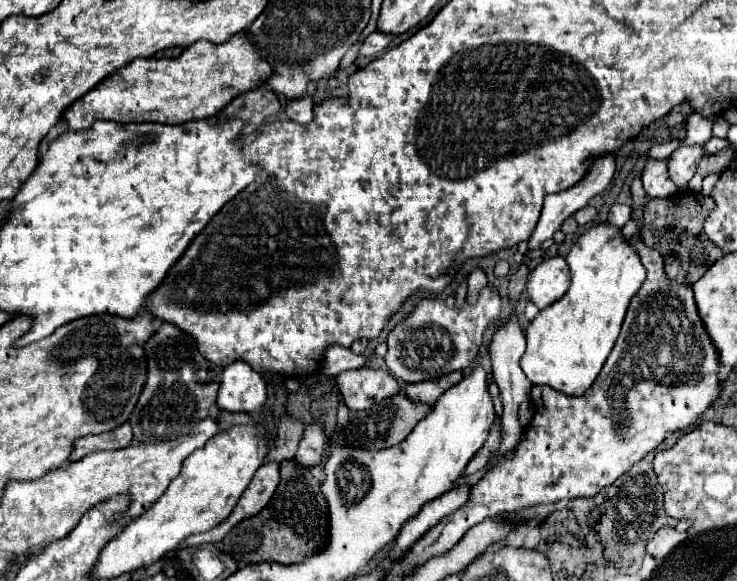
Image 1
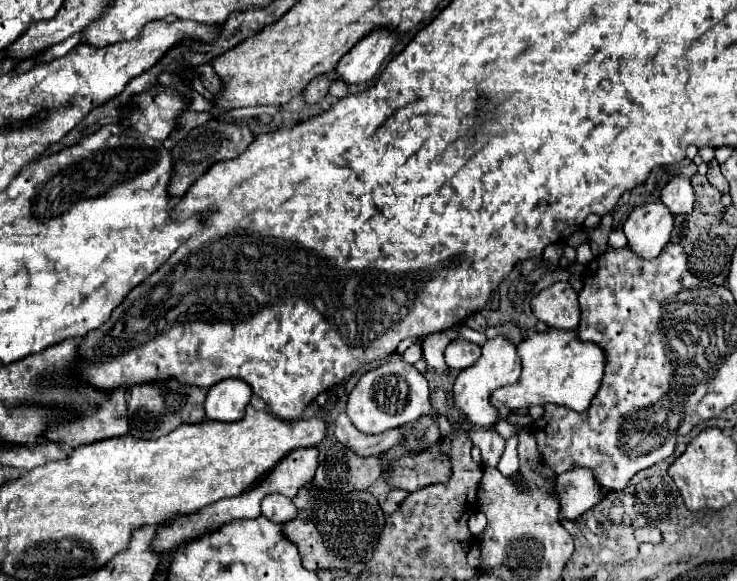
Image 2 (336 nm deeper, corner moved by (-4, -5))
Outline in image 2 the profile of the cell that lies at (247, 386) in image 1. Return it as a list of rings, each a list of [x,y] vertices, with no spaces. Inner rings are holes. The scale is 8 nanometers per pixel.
[[[238,378],[222,380],[208,390],[204,408],[206,418],[218,422],[238,422],[252,398],[252,388]]]

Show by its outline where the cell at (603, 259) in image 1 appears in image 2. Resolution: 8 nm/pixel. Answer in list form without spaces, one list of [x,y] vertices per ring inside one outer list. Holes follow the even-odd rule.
[[[556,330],[536,332],[518,344],[518,356],[522,362],[520,380],[512,386],[498,388],[492,394],[492,404],[506,418],[510,412],[524,410],[528,406],[558,404],[576,412],[588,410],[594,394],[598,392],[604,376],[604,350],[594,342],[584,342],[578,338],[576,330]]]

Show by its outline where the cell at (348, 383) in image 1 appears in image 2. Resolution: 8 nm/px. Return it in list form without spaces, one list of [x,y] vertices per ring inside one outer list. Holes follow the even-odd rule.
[[[412,338],[404,340],[398,346],[398,354],[390,362],[362,374],[362,378],[352,388],[346,404],[346,414],[360,432],[366,432],[366,434],[386,432],[390,428],[416,422],[420,414],[428,414],[430,392],[428,392],[426,378],[412,364],[406,364],[400,360],[400,354],[410,346],[410,342]]]

